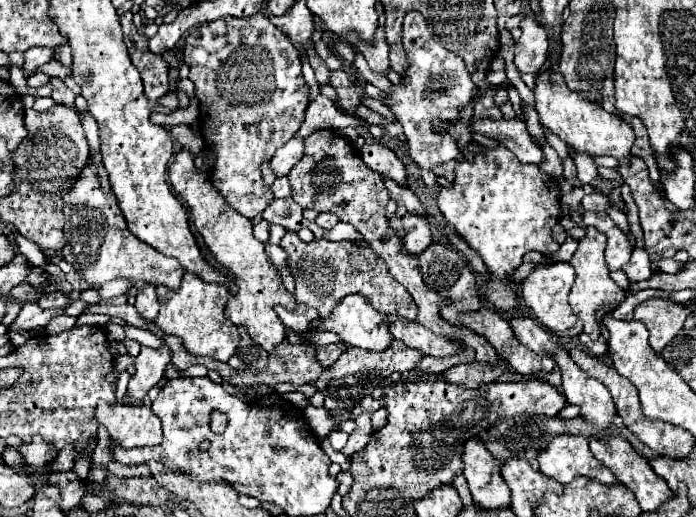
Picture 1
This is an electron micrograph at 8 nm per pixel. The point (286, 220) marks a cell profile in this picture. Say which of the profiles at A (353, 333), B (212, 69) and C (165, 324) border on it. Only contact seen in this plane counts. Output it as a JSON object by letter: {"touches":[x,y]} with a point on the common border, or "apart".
{"A":"apart","B":{"touches":[265,206]},"C":"apart"}

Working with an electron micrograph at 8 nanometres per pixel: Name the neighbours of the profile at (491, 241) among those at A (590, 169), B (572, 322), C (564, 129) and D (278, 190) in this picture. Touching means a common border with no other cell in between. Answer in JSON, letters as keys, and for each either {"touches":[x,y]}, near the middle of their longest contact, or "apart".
{"A":"apart","B":{"touches":[521,293]},"C":"apart","D":"apart"}

